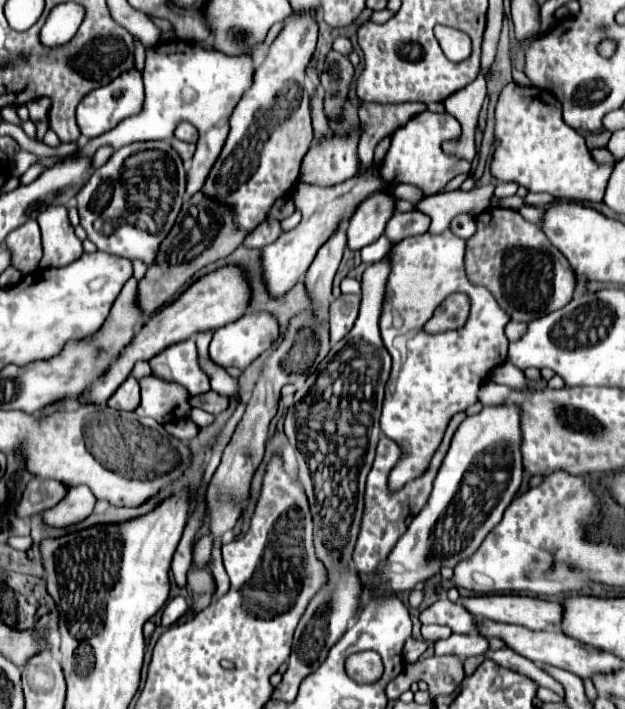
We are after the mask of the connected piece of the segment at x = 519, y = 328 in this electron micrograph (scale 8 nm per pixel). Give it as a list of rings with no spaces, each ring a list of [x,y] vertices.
[[[510,321],[510,323],[506,325],[506,337],[508,337],[510,341],[514,341],[516,337],[520,339],[520,337],[524,335],[524,331],[526,331],[526,323],[518,323],[518,321]]]

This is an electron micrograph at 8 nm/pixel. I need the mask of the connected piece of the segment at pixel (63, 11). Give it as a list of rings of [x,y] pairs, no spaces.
[[[78,3],[56,5],[50,11],[50,15],[40,31],[40,41],[48,47],[68,43],[74,37],[74,33],[78,31],[82,19],[84,19],[82,5],[78,5]]]

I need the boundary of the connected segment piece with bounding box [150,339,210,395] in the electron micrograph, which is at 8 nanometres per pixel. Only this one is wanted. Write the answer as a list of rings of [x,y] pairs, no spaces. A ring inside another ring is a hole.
[[[194,339],[182,341],[158,353],[158,357],[150,359],[152,375],[162,381],[174,381],[182,385],[190,395],[200,395],[210,391],[208,377],[198,367],[198,355]]]

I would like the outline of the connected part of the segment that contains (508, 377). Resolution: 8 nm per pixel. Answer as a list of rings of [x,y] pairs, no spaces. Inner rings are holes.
[[[502,363],[498,369],[494,369],[494,373],[490,375],[490,379],[494,383],[504,383],[504,385],[510,385],[514,389],[522,389],[526,385],[526,377],[520,369],[516,369],[512,363]]]

